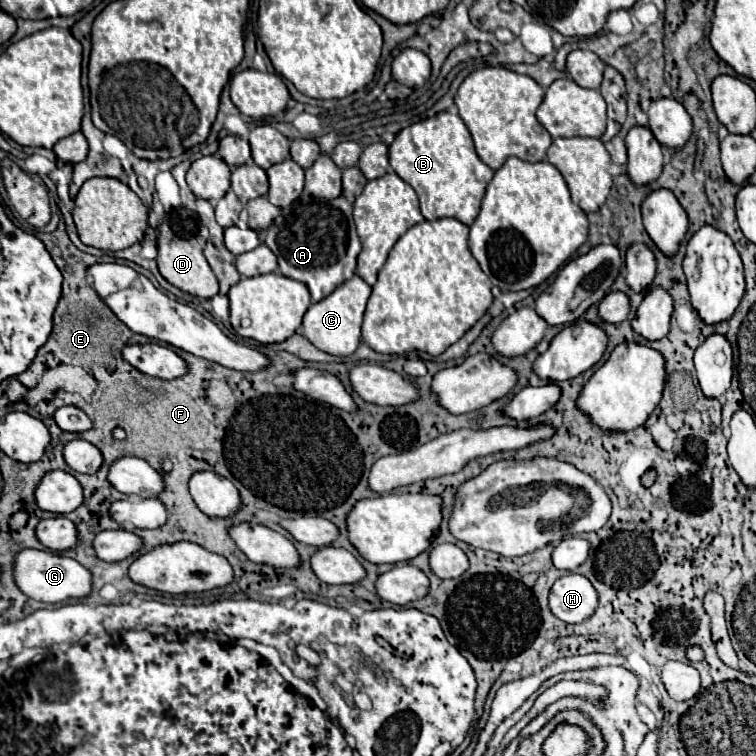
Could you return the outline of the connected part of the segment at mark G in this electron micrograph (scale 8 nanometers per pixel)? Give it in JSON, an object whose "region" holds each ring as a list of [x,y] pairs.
{"region":[[[21,549],[13,559],[15,585],[31,599],[43,603],[63,603],[67,599],[87,597],[91,593],[91,573],[71,557],[53,551]]]}

